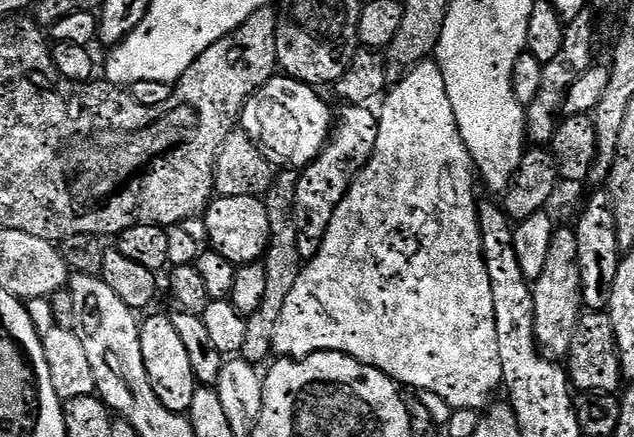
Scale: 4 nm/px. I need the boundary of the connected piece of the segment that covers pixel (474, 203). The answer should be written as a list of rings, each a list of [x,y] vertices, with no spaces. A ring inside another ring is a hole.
[[[427,60],[407,70],[389,87],[381,106],[374,154],[365,168],[355,176],[349,192],[336,208],[332,224],[328,224],[328,232],[322,237],[322,247],[318,249],[317,256],[303,265],[302,274],[296,280],[296,288],[292,288],[284,304],[284,312],[280,314],[280,324],[276,324],[274,354],[283,358],[307,358],[313,354],[346,354],[363,366],[371,366],[384,372],[392,381],[398,383],[399,387],[411,386],[415,392],[427,390],[436,392],[436,396],[444,396],[444,400],[448,400],[448,404],[455,410],[485,411],[495,401],[494,393],[502,386],[496,308],[492,296],[492,280],[486,267],[486,253],[482,247],[482,229],[478,223],[480,198],[474,195],[476,167],[460,136],[456,112],[452,112],[452,100],[448,100],[448,88],[444,84],[441,65],[437,61]]]

